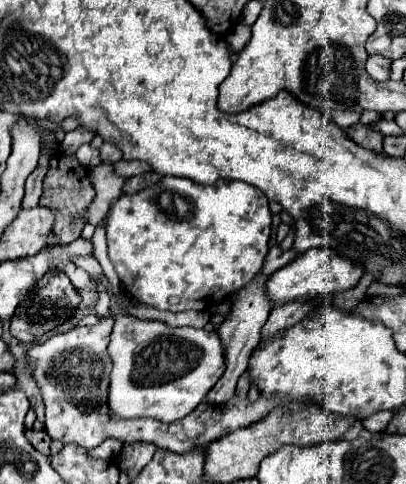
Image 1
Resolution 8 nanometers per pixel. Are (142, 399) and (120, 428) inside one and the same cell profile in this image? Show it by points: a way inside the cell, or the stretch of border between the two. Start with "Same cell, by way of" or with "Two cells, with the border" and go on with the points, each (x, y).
Two cells, with the border (109, 407), (110, 414), (113, 414), (116, 418), (128, 420), (151, 418), (161, 421), (161, 423), (169, 424), (184, 419), (201, 403), (205, 402)

